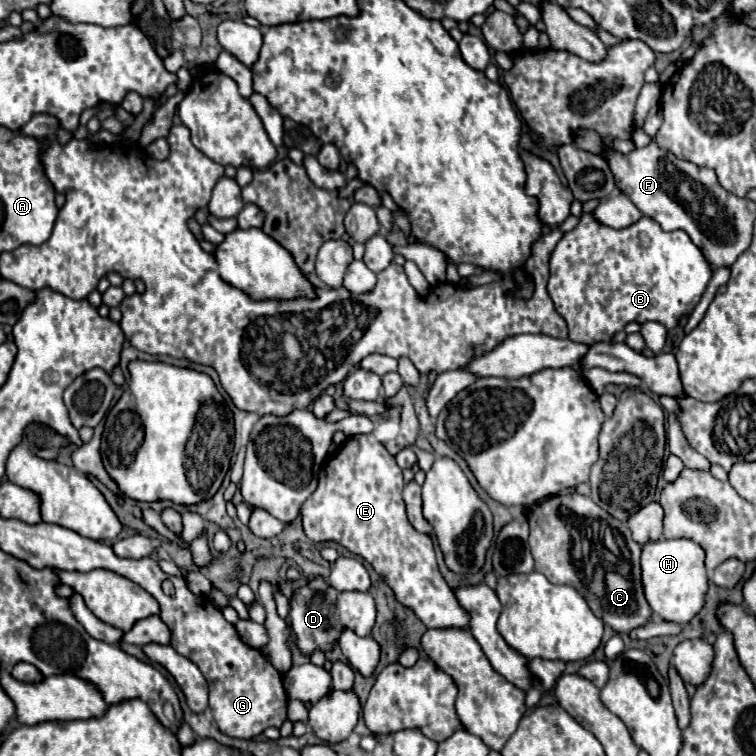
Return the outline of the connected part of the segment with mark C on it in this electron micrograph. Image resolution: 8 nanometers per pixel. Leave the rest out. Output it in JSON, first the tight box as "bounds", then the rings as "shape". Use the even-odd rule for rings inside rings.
{"bounds":[528,493,652,633],"shape":[[[570,493],[570,495],[554,495],[538,503],[528,513],[530,523],[530,549],[536,561],[536,571],[544,573],[548,581],[574,587],[586,601],[596,617],[604,621],[604,625],[612,627],[616,633],[630,633],[636,627],[652,621],[652,609],[644,601],[644,591],[640,585],[640,545],[632,539],[630,529],[624,521],[614,519],[602,507],[598,507],[590,497]],[[592,521],[606,521],[614,531],[616,539],[622,539],[620,553],[616,561],[586,561],[586,557],[576,557],[572,529],[592,529]]]}

